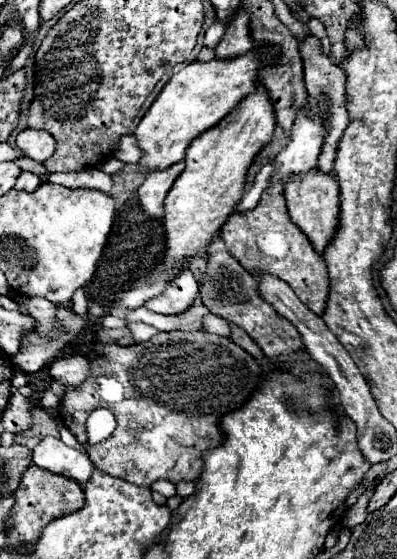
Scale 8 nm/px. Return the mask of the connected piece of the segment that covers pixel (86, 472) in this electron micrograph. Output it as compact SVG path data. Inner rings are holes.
M53 436L43 438L35 446L33 464L47 472L67 476L67 478L75 480L77 484L81 484L81 488L85 488L85 484L93 472L93 462L89 460L89 456L85 452L69 448L67 444L63 444L61 440L57 440Z

